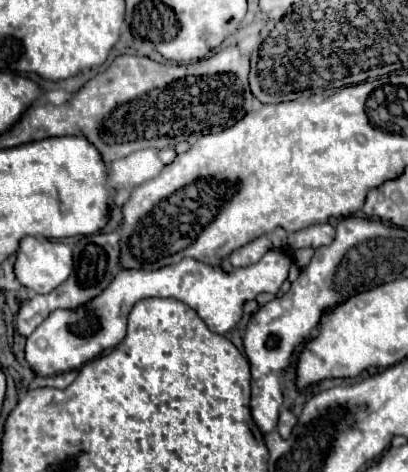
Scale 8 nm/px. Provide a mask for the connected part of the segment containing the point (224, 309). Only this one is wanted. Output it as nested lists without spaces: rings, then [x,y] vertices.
[[[269,250],[257,264],[253,264],[249,268],[235,268],[231,274],[225,274],[221,268],[207,266],[207,264],[197,262],[193,258],[183,258],[181,262],[159,268],[159,270],[121,270],[115,276],[115,280],[107,286],[107,290],[103,290],[103,294],[93,298],[87,306],[83,306],[79,310],[55,310],[55,312],[51,312],[49,318],[45,318],[35,328],[35,332],[31,336],[27,336],[25,358],[27,358],[29,366],[39,376],[53,376],[53,374],[77,370],[83,364],[87,364],[89,360],[101,356],[105,350],[113,350],[125,338],[125,334],[127,334],[127,316],[129,316],[131,308],[139,300],[147,300],[147,298],[175,298],[175,300],[187,304],[189,308],[193,308],[211,332],[227,334],[241,320],[245,300],[253,300],[261,292],[271,292],[271,294],[279,292],[281,284],[287,280],[287,272],[289,272],[291,262],[293,262],[293,258],[287,250]]]

